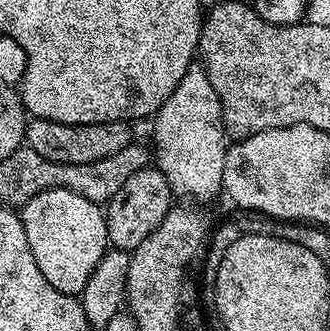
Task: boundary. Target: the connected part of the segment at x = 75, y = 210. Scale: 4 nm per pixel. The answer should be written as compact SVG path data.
M47 190L26 203L19 215L42 276L58 292L80 295L110 246L105 211L97 203L86 200L86 196L78 196L78 192Z

